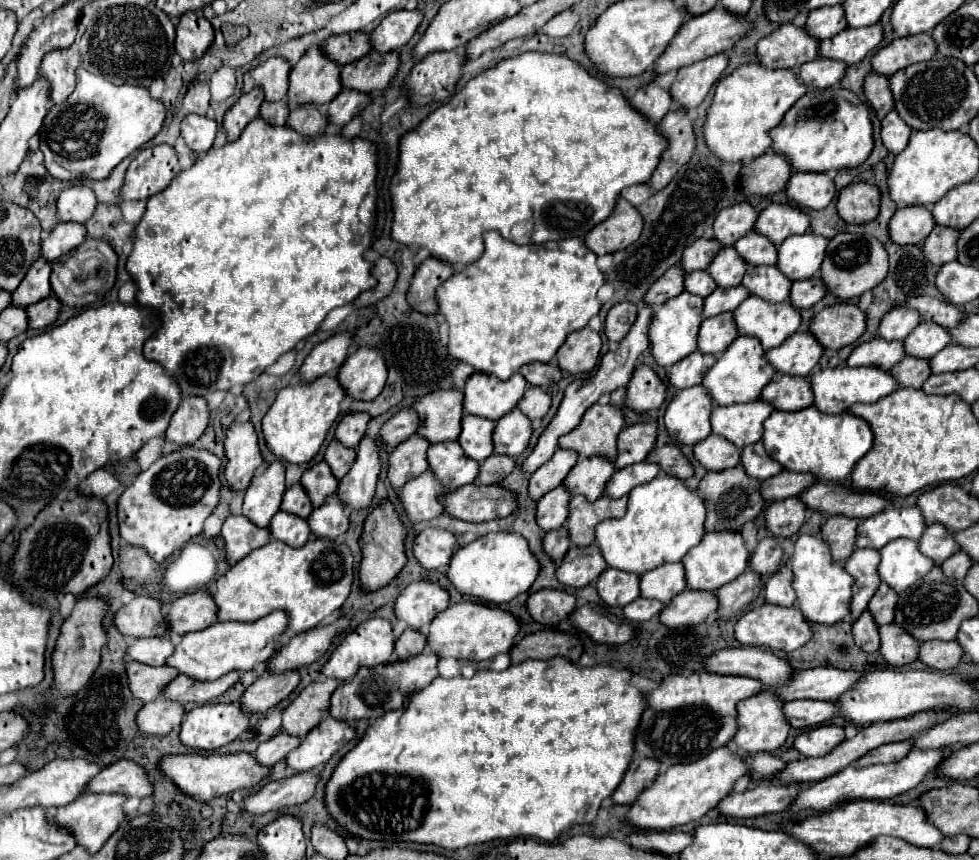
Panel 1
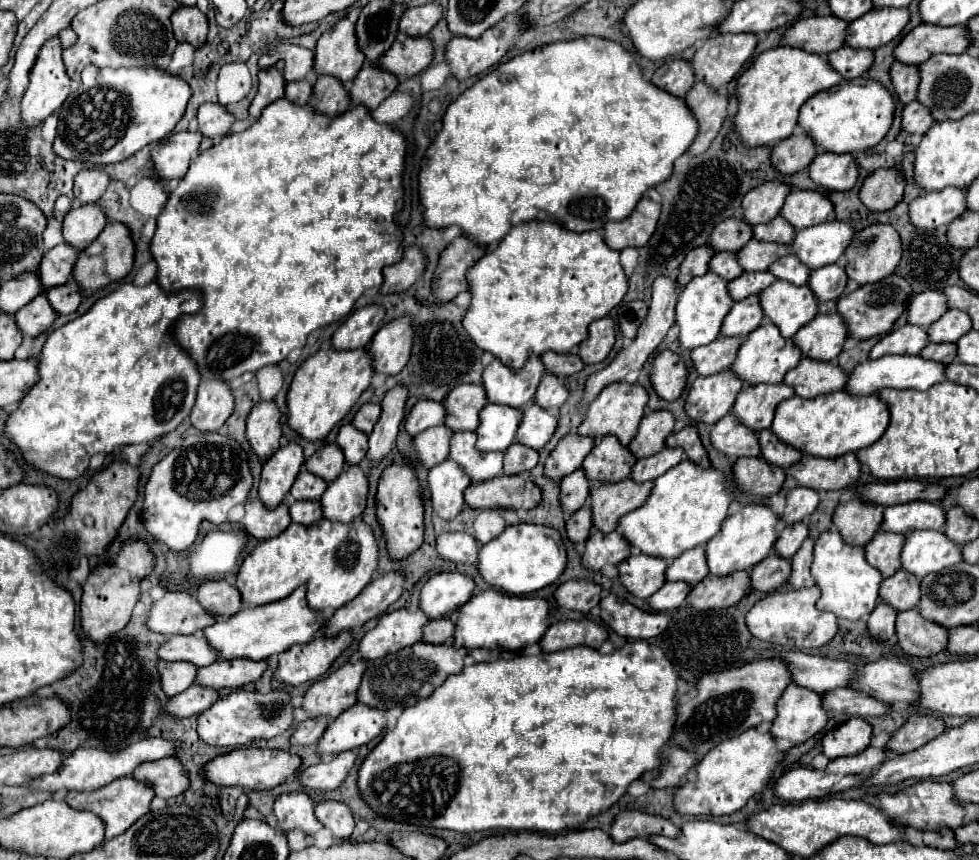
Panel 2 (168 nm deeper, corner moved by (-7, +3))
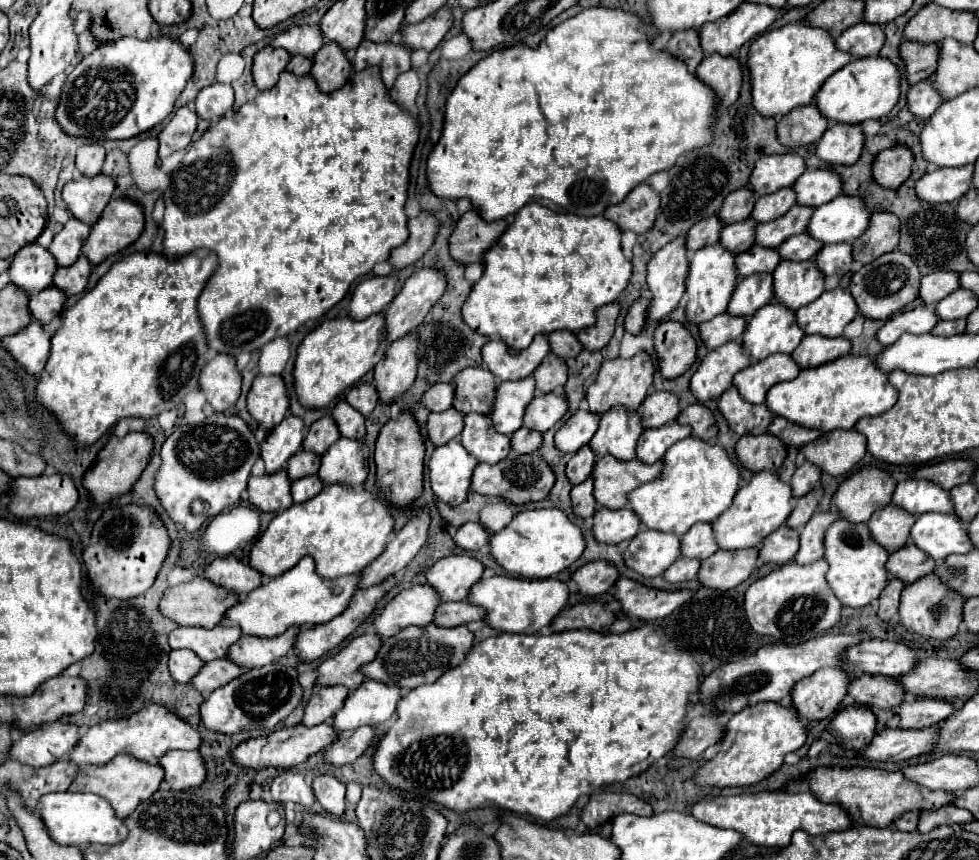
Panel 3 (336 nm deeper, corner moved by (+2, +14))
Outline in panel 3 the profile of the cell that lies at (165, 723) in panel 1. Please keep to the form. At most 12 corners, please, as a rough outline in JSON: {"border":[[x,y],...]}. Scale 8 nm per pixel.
{"border":[[229,660],[203,664],[191,684],[199,694],[211,694],[241,674]]}

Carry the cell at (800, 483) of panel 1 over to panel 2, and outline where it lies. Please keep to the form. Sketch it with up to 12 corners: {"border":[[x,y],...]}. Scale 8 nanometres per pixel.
{"border":[[856,453],[838,461],[802,457],[788,477],[810,489],[838,491],[858,481]]}

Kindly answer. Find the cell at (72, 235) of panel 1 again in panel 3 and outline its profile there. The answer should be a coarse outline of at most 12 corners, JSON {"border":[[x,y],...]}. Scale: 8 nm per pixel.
{"border":[[105,174],[65,184],[75,220],[93,226],[111,200]]}

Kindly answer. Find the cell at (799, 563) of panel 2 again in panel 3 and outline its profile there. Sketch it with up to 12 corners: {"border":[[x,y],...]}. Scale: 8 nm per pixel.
{"border":[[815,512],[801,528],[793,562],[807,566],[823,558],[821,536],[837,512]]}

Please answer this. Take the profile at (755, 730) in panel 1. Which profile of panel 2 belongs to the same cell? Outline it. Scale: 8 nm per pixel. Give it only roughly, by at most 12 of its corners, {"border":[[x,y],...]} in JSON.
{"border":[[790,685],[770,733],[796,745],[828,723],[822,693]]}

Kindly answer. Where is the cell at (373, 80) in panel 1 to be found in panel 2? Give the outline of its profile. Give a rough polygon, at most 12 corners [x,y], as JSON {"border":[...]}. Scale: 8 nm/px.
{"border":[[398,37],[378,61],[402,77],[424,71],[434,57],[430,37]]}

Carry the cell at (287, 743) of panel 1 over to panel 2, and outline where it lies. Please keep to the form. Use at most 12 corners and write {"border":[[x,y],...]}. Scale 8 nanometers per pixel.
{"border":[[326,717],[298,725],[292,745],[312,745],[328,727]]}

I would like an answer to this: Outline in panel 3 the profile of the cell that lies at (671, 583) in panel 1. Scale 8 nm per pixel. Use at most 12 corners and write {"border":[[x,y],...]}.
{"border":[[711,524],[681,536],[681,556],[705,560],[717,552]]}

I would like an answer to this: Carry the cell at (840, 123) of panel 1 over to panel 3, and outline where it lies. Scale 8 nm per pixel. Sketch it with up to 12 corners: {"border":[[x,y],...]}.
{"border":[[861,58],[829,76],[815,106],[831,122],[887,116],[899,70]]}

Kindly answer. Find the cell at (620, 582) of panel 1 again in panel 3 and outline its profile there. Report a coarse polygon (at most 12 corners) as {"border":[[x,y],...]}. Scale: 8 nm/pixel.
{"border":[[641,530],[625,548],[625,566],[661,576],[679,556],[679,538]]}

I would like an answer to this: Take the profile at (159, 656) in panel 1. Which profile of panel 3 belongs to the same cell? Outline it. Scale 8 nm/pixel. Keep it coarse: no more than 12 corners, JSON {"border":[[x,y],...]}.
{"border":[[179,626],[171,648],[189,648],[203,662],[223,658],[237,626]]}

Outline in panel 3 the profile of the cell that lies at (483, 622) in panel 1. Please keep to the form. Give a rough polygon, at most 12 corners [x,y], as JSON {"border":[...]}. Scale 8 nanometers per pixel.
{"border":[[481,578],[467,602],[499,632],[537,634],[563,610],[565,582]]}

